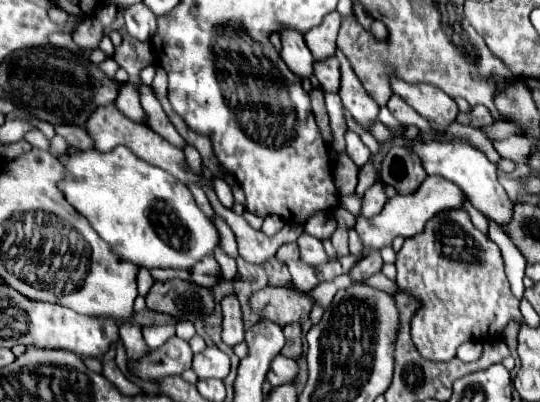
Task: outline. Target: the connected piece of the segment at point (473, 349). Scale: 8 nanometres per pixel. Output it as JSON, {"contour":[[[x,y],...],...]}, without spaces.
{"contour":[[[471,340],[471,342],[465,342],[457,348],[457,358],[463,360],[463,362],[475,362],[475,360],[481,358],[481,352],[483,352],[481,342]]]}

